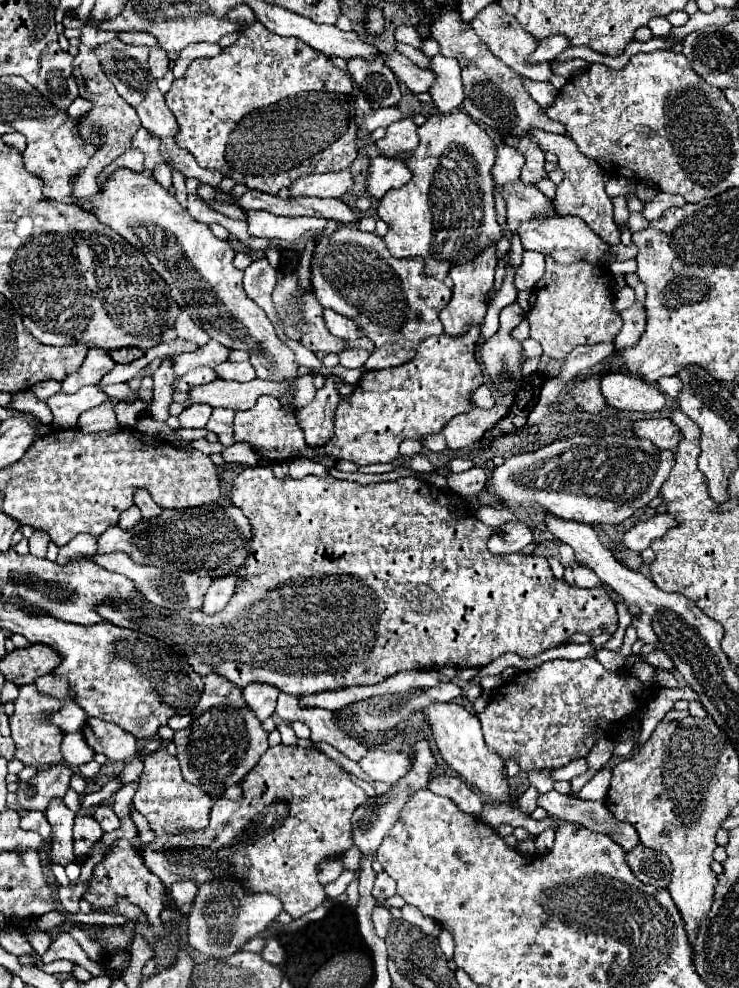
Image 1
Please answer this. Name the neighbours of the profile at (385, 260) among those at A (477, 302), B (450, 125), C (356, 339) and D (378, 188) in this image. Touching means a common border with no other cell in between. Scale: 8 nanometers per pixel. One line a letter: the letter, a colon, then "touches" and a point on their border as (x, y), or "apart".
A: touches (442, 309)
B: touches (411, 257)
C: touches (356, 322)
D: apart

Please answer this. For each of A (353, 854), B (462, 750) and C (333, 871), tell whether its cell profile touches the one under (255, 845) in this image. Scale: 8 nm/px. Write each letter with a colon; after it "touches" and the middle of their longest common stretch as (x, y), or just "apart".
A: touches (347, 849)
B: apart
C: touches (319, 864)

